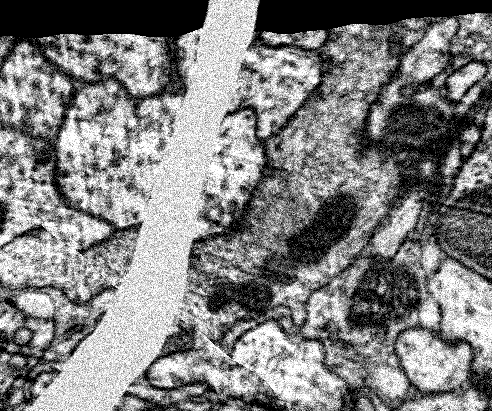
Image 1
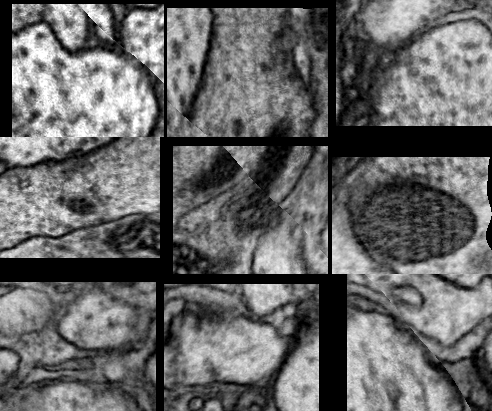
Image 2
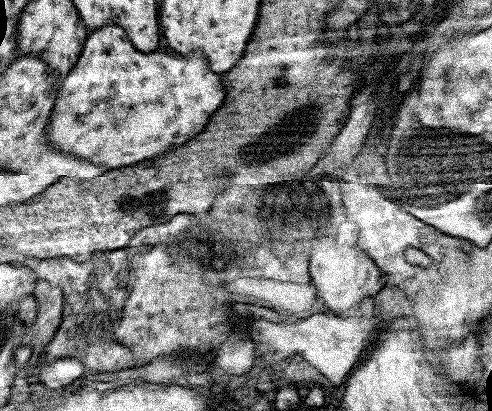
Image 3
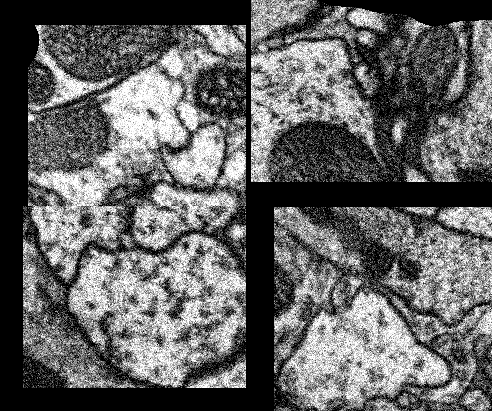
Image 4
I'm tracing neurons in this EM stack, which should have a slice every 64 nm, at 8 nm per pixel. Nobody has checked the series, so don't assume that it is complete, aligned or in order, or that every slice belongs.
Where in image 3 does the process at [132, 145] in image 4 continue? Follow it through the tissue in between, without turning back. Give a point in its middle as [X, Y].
[459, 280]

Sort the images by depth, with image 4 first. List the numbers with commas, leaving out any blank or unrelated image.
4, 1, 3, 2

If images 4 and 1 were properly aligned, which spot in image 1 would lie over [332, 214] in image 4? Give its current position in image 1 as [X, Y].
[290, 256]

